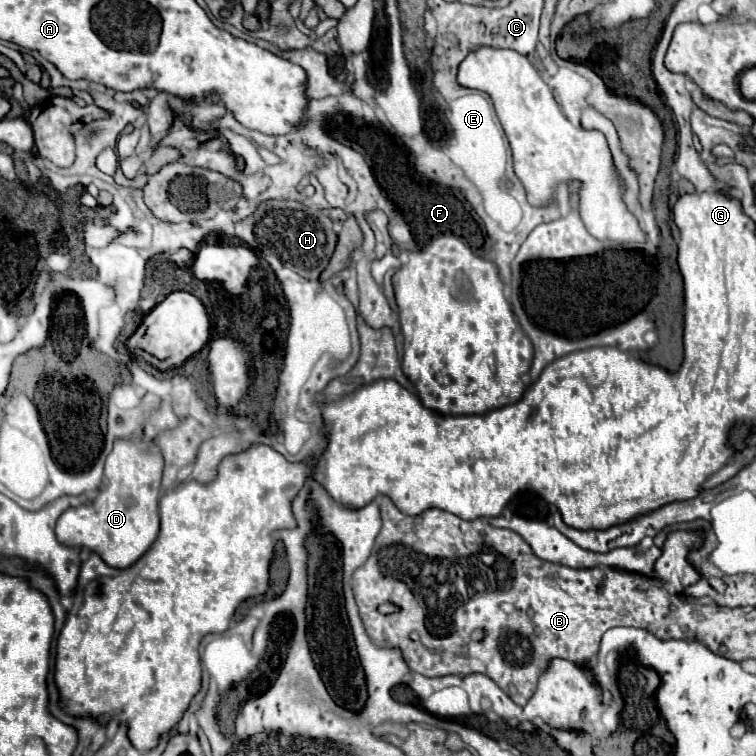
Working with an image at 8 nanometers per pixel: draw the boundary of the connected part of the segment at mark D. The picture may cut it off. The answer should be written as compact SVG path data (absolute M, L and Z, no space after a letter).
M116 440L106 466L128 466L126 470L108 470L108 478L100 488L100 496L84 506L68 508L56 522L56 538L64 546L88 548L100 554L112 568L128 568L144 550L152 546L160 530L158 500L162 480L162 454L154 444L144 446L142 440Z

